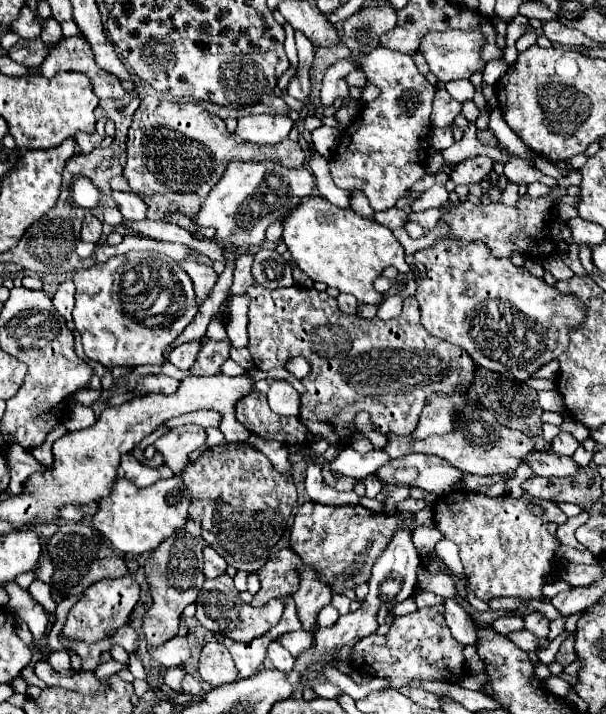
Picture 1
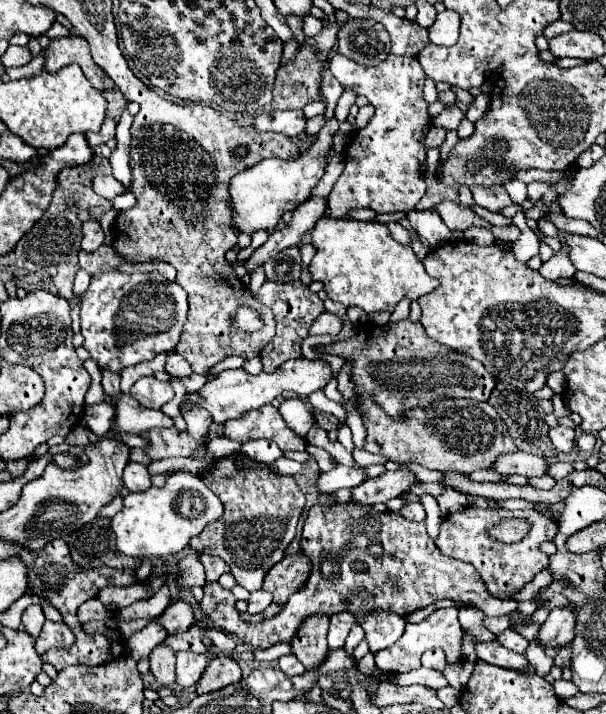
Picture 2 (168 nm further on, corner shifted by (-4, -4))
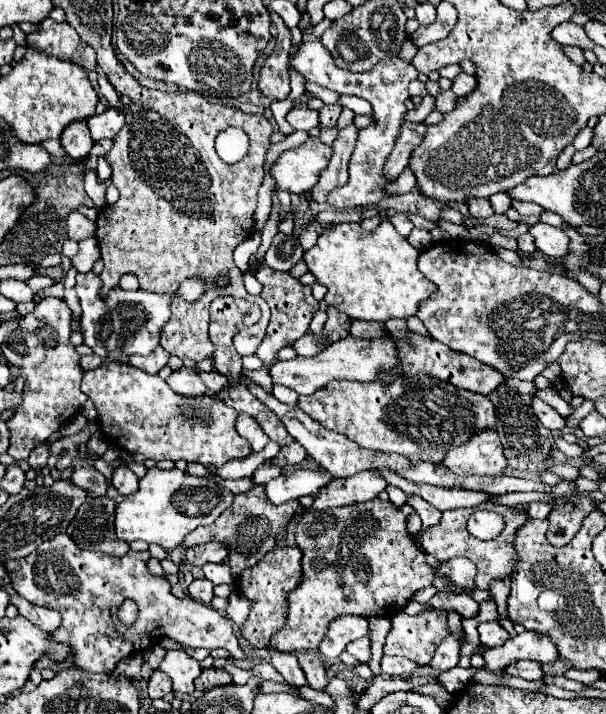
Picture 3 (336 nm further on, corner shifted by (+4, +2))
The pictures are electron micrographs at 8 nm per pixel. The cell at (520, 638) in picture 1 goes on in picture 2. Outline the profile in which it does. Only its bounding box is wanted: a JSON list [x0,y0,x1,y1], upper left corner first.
[496,629,528,653]

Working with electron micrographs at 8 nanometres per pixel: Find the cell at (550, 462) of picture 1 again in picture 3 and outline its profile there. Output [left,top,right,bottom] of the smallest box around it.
[442,429,506,475]

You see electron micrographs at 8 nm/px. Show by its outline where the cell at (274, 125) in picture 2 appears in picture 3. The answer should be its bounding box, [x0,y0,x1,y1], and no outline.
[286,103,318,131]

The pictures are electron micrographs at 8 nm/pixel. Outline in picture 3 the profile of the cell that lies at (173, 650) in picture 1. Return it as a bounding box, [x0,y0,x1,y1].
[158,651,202,695]

